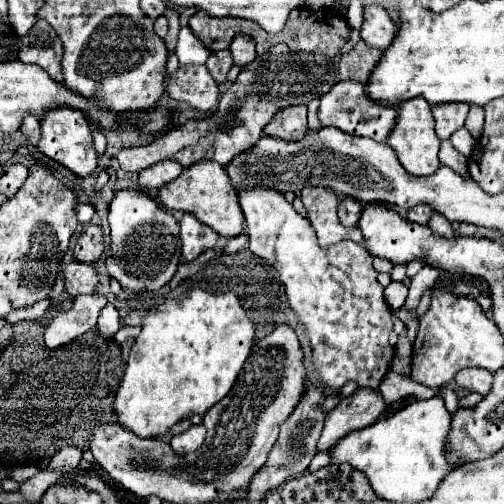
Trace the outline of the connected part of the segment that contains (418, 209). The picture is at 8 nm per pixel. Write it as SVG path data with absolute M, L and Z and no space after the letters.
M415 206L415 208L409 208L405 220L413 222L413 224L427 224L431 214L433 214L433 210L429 210L429 206Z

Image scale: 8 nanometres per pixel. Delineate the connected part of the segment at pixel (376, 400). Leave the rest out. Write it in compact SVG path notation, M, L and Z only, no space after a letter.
M357 388L349 398L343 398L325 418L325 428L319 438L319 452L327 452L333 442L349 434L351 430L359 430L371 426L381 412L389 404L383 400L379 390Z

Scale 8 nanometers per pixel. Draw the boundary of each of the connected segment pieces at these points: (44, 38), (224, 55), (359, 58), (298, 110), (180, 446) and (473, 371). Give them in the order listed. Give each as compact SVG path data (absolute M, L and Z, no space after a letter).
M37 20L33 30L29 30L29 34L25 34L25 38L21 38L19 42L17 58L25 64L41 66L55 82L63 82L61 56L63 56L61 38L45 20Z
M221 50L221 52L215 52L209 56L209 60L205 62L209 74L215 78L217 84L223 84L227 80L227 72L229 68L233 66L233 58L231 58L231 52L229 50Z
M359 40L353 50L349 50L347 54L341 56L339 78L341 80L355 80L355 82L365 84L373 66L379 62L379 58L381 58L379 48L373 48L373 46L365 44L363 40Z
M289 106L279 110L277 116L265 126L265 136L279 138L279 140L301 140L307 134L307 106Z
M191 426L187 432L173 436L169 444L177 454L189 454L189 452L199 450L203 440L205 440L205 428L203 426Z
M469 367L455 374L455 382L457 382L457 386L461 386L465 390L479 392L479 394L487 394L491 390L493 376L485 369Z

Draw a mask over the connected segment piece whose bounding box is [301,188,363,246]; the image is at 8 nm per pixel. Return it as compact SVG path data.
M303 188L301 202L307 208L309 222L319 238L321 246L337 244L345 238L363 244L361 230L345 230L341 222L337 222L337 198L329 188Z

